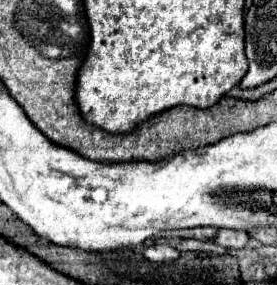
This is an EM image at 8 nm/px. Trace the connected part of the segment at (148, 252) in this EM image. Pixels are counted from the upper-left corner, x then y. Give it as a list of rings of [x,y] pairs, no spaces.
[[[153,244],[145,248],[145,258],[149,258],[151,262],[173,262],[179,258],[179,254],[181,252],[169,244]]]

